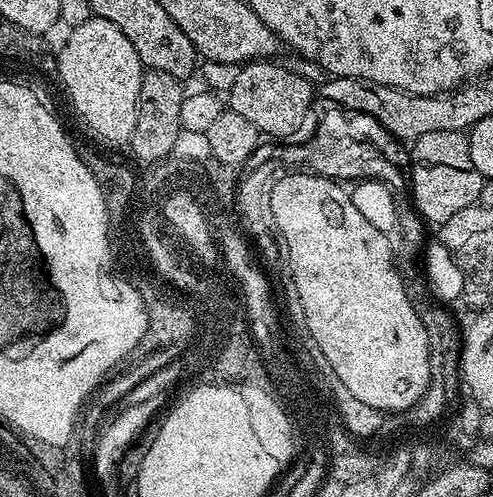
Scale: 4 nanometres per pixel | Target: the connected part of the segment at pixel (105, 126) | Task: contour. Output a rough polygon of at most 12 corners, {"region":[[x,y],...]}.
{"region":[[95,16],[58,51],[75,117],[128,144],[146,73]]}

